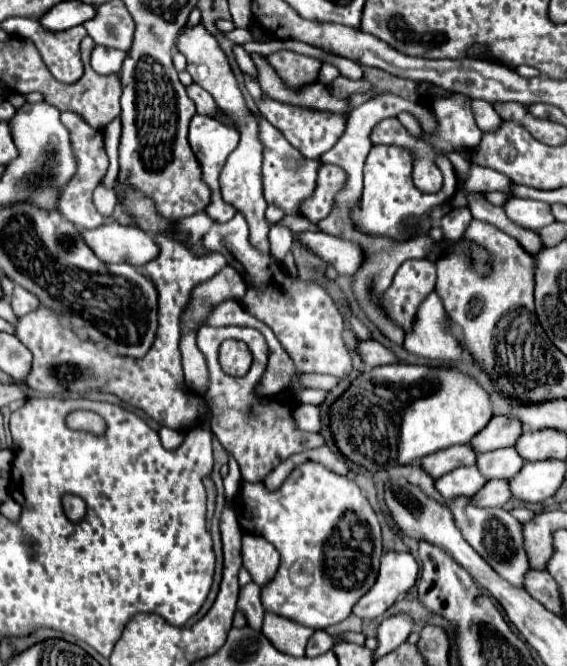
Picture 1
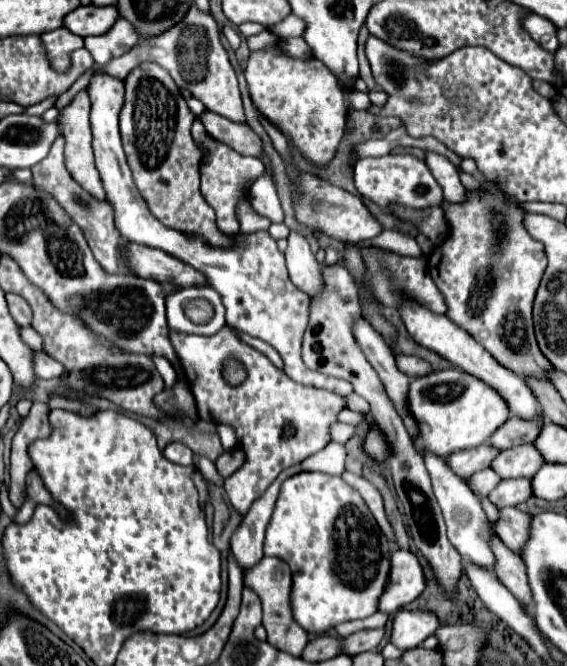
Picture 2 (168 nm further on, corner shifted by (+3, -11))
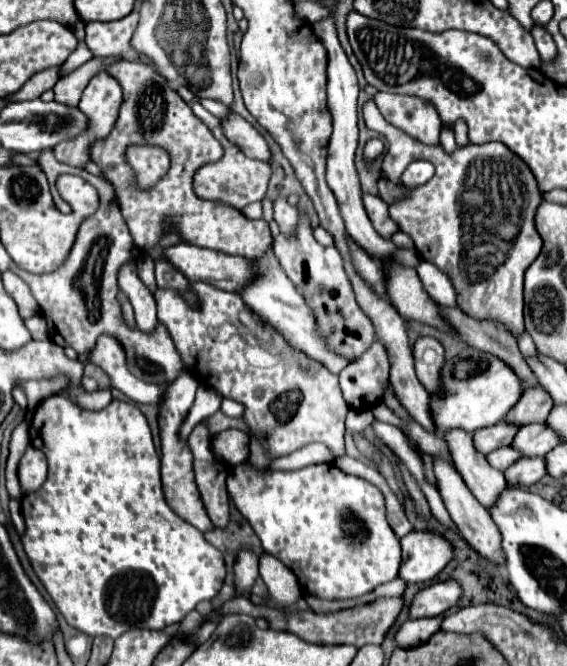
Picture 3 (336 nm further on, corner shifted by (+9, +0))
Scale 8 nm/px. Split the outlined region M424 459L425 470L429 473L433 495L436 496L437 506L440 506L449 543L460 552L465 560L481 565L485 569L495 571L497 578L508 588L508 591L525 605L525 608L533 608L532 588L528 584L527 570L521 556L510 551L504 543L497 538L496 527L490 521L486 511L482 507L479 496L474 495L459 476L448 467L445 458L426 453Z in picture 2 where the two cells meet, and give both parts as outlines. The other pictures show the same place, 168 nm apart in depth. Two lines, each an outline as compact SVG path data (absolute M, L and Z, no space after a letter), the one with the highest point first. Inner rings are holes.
M426 453L424 459L425 470L429 473L433 495L436 496L437 506L440 506L449 543L460 552L460 556L465 560L481 565L485 569L493 570L496 558L493 556L490 541L496 534L496 527L493 521L490 521L486 511L482 507L479 496L474 495L459 476L452 472L448 467L445 458Z
M497 537L490 541L490 545L493 556L496 558L493 571L495 571L497 578L522 605L525 605L525 608L532 609L532 588L529 587L527 570L525 570L525 563L521 556L510 551Z

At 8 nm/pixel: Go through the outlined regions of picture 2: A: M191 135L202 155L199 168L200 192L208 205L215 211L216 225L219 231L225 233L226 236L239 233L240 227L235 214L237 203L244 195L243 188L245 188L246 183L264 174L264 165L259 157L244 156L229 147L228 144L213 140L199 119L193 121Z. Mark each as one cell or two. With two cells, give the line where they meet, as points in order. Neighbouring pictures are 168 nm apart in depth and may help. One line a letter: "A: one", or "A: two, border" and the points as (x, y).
A: one

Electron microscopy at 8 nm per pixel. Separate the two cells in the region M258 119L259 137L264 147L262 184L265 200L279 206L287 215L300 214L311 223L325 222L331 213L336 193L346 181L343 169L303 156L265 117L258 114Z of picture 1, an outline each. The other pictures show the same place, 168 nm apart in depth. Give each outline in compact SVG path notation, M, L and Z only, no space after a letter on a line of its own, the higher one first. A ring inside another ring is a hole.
M258 114L259 137L263 143L263 165L262 184L264 187L264 197L267 203L276 204L285 211L287 215L301 215L301 203L313 196L317 186L318 170L320 161L311 160L303 156L302 152L296 150L293 145L286 140L279 129L270 124L265 117Z
M322 163L318 170L317 186L313 196L301 203L301 215L311 223L325 222L331 213L336 193L346 181L343 169Z

